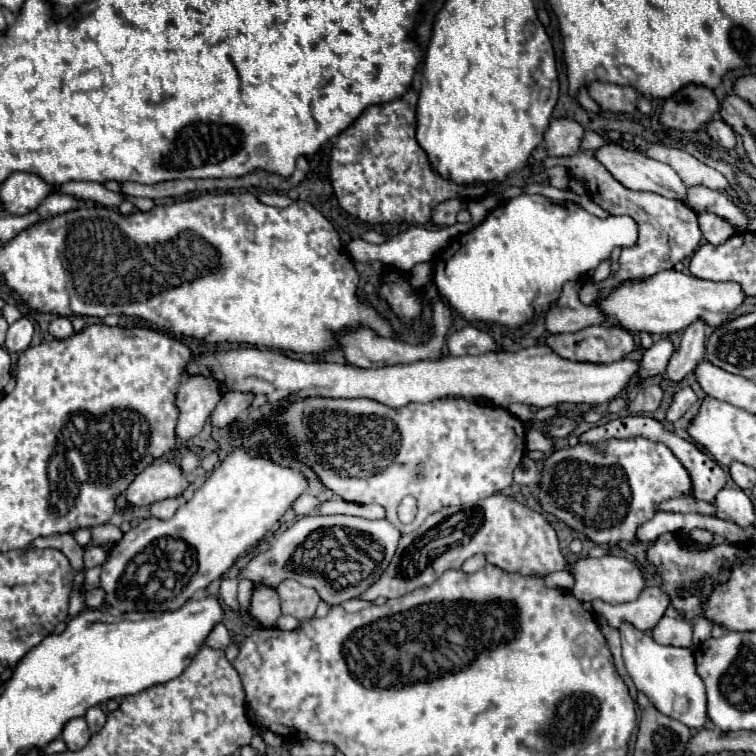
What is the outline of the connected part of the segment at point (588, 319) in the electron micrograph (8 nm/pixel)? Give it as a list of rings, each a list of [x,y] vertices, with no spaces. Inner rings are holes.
[[[569,282],[563,286],[561,298],[547,310],[545,314],[545,324],[551,334],[561,334],[561,332],[579,332],[587,326],[593,324],[603,324],[609,318],[597,304],[593,306],[583,306],[579,300],[579,284]]]

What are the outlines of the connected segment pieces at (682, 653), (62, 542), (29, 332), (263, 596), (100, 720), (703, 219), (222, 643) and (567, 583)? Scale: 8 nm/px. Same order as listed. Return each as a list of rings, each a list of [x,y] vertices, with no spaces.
[[[625,622],[619,628],[621,632],[621,644],[623,644],[623,660],[625,660],[625,668],[629,672],[629,676],[633,678],[637,690],[641,690],[659,712],[663,712],[665,716],[671,716],[675,720],[679,720],[685,714],[677,714],[673,710],[673,702],[679,696],[689,698],[689,720],[679,720],[689,728],[703,728],[705,720],[707,720],[707,698],[705,698],[705,686],[703,680],[697,676],[695,672],[695,660],[691,650],[683,650],[683,648],[675,648],[675,646],[661,646],[657,644],[651,636],[647,636],[645,632],[633,628],[633,624]]]
[[[53,534],[49,538],[37,538],[37,540],[33,540],[31,546],[57,548],[71,560],[71,564],[83,564],[83,548],[75,542],[73,534]]]
[[[19,318],[15,324],[9,326],[9,332],[7,332],[7,350],[9,352],[23,352],[29,348],[31,344],[31,338],[35,334],[35,328],[33,328],[33,322],[29,318]]]
[[[255,586],[251,598],[251,616],[257,618],[265,628],[275,628],[277,618],[281,616],[279,596],[273,588]]]
[[[93,706],[93,708],[87,710],[85,720],[87,720],[87,724],[89,724],[91,734],[97,734],[97,732],[103,728],[103,724],[105,724],[105,712],[103,712],[99,706]]]
[[[699,212],[699,226],[701,226],[701,232],[705,236],[707,242],[711,244],[723,244],[727,242],[737,230],[723,218],[715,216],[715,214],[707,214],[707,212]]]
[[[217,624],[217,626],[213,628],[213,632],[211,632],[211,634],[207,636],[207,640],[205,640],[207,646],[211,646],[211,648],[221,648],[221,650],[225,650],[231,642],[233,642],[233,640],[231,640],[231,636],[229,636],[229,632],[227,632],[227,628],[225,628],[223,624]]]
[[[553,572],[553,574],[545,576],[545,582],[547,582],[547,586],[553,586],[553,588],[565,588],[565,590],[573,588],[571,572]]]

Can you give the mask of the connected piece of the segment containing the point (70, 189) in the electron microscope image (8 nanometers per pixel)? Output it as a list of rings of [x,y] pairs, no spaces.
[[[65,182],[59,186],[59,190],[83,200],[93,200],[107,208],[117,208],[125,200],[123,194],[109,192],[103,184],[97,184],[97,182]]]

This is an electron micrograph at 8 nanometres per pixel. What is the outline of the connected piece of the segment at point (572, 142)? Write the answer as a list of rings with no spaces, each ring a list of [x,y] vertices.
[[[571,118],[551,120],[551,126],[545,132],[543,142],[533,150],[533,158],[543,160],[545,156],[573,156],[579,152],[581,146],[579,138],[583,138],[583,126],[579,122]]]

